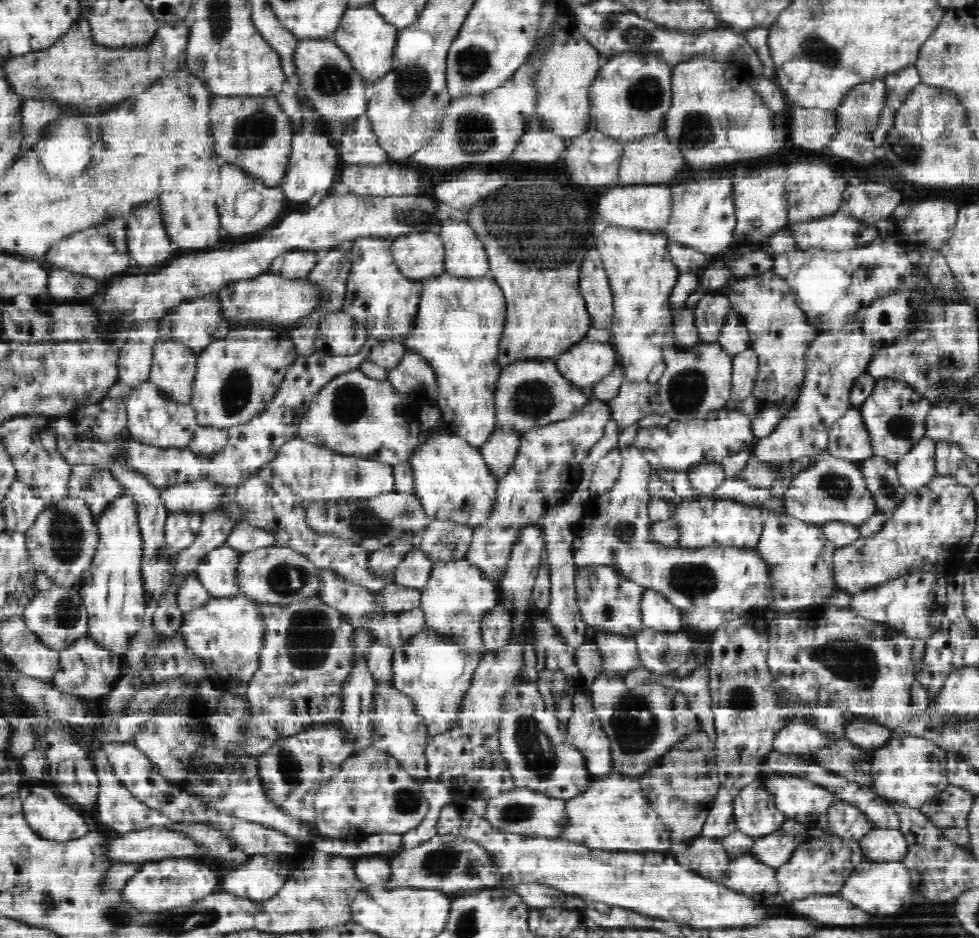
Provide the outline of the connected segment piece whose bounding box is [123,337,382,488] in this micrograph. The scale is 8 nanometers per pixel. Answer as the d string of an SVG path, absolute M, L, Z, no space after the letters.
M368 337L358 352L338 356L320 353L298 356L288 368L282 385L271 398L266 408L252 417L248 422L230 426L226 445L215 454L204 455L192 451L189 447L158 447L152 444L130 444L123 460L130 466L139 468L156 486L169 487L182 482L192 482L197 479L210 479L214 483L237 486L247 476L254 474L264 462L273 460L280 448L290 438L298 434L298 424L303 414L308 410L312 399L328 384L334 376L345 371L358 369L368 360L372 349L380 339Z

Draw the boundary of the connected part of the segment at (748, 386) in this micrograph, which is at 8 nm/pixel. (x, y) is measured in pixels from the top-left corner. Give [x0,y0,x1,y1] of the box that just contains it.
[730,346,760,401]

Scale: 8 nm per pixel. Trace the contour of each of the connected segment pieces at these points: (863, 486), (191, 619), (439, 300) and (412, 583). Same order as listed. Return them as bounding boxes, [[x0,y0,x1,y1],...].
[[785,451,877,525],[183,593,267,680],[397,271,506,448],[394,547,435,589]]

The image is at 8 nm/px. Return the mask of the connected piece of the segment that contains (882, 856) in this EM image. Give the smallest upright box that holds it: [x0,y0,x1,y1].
[859,828,910,862]

